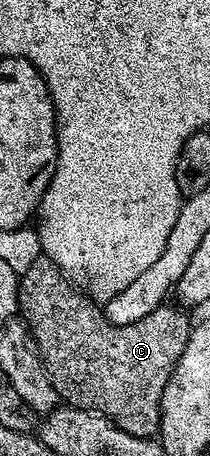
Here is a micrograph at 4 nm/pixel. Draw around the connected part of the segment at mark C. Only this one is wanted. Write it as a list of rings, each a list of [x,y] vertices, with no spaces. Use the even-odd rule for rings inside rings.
[[[46,255],[32,261],[32,269],[25,271],[18,280],[18,309],[21,322],[30,330],[35,343],[41,345],[42,361],[46,365],[46,372],[50,375],[59,400],[74,408],[109,416],[119,429],[130,433],[132,437],[157,436],[162,425],[164,385],[168,385],[172,369],[176,369],[176,361],[180,361],[180,353],[184,353],[184,345],[188,345],[188,337],[192,330],[192,322],[190,323],[189,317],[186,316],[189,314],[181,306],[163,305],[152,309],[148,317],[132,321],[132,325],[117,327],[108,322],[106,312],[99,304],[90,301],[85,304],[86,319],[80,320],[78,331],[74,331],[78,299],[80,300],[80,295],[74,284]]]

